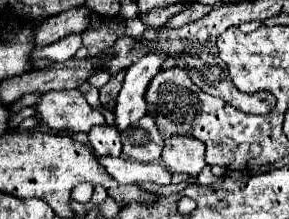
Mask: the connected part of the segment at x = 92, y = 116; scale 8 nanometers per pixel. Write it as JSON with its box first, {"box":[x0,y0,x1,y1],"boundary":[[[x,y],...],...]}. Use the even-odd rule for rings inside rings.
{"box":[36,89,104,133],"boundary":[[[78,89],[48,91],[36,105],[36,117],[54,131],[88,133],[94,125],[104,123],[100,109],[90,107]]]}

